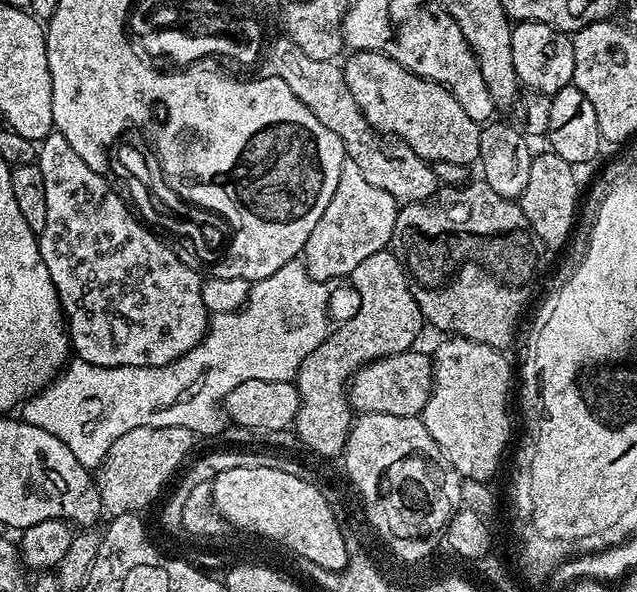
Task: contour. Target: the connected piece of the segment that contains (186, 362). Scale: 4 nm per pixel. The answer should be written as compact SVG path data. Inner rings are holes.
M297 259L286 263L282 267L278 267L278 271L274 271L274 275L255 282L248 290L248 301L238 311L215 314L208 326L208 334L186 355L182 355L162 367L98 367L94 363L86 363L80 357L73 356L56 374L47 389L40 390L35 397L29 397L23 405L19 406L19 420L30 423L34 427L42 427L42 431L50 431L50 435L54 435L54 439L62 439L62 443L66 443L66 447L70 447L70 451L74 451L74 459L78 459L78 463L82 463L85 470L88 471L95 470L104 461L106 451L110 451L110 447L114 447L114 439L126 435L126 431L134 431L134 427L186 427L197 438L212 437L215 433L222 432L224 425L226 426L226 414L222 408L224 397L230 395L230 391L234 391L234 387L238 387L238 383L246 383L246 379L292 381L296 372L300 370L300 365L306 359L306 355L310 355L310 351L314 351L314 347L318 347L318 343L322 343L328 338L330 332L328 289L327 284L314 280L308 274L303 260Z

